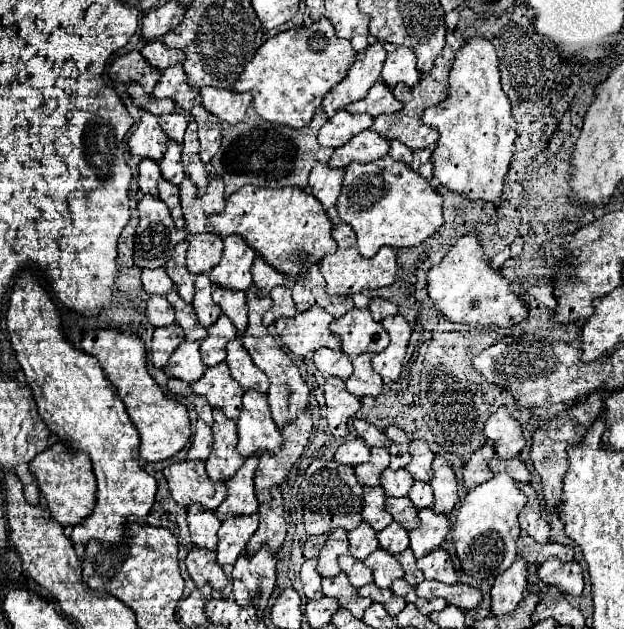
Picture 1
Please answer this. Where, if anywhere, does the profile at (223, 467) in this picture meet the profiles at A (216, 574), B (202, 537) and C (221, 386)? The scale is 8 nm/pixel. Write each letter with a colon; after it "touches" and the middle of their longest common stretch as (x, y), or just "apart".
A: apart
B: apart
C: touches (224, 413)

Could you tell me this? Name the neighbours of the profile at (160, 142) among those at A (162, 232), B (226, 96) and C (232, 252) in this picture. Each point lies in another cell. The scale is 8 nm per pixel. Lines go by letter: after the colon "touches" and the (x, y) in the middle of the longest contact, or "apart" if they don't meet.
A: apart
B: apart
C: apart

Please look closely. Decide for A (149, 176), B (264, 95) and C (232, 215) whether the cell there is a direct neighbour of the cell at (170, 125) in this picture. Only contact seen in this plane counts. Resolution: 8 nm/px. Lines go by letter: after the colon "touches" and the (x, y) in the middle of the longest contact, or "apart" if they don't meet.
A: apart
B: apart
C: apart

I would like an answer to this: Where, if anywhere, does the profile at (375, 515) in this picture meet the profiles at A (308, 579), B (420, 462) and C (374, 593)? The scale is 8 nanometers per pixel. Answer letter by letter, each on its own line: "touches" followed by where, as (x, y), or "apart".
A: apart
B: apart
C: apart

